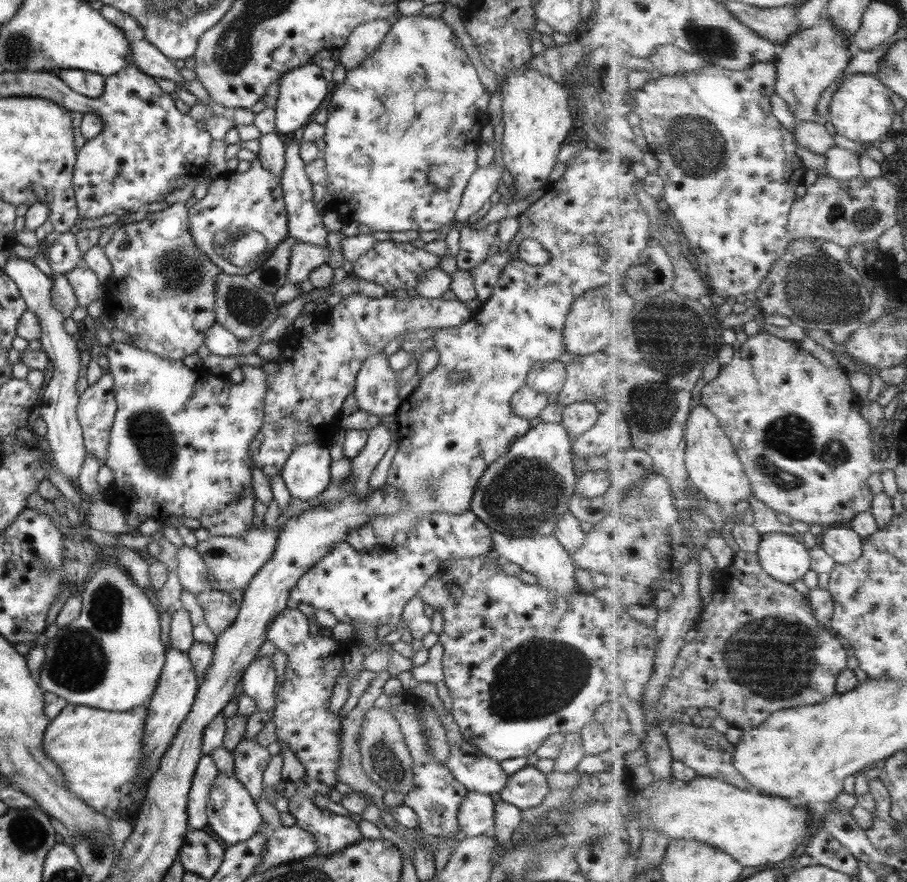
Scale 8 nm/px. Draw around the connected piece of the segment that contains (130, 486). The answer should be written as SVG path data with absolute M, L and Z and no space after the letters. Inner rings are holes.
M112 341L107 346L105 352L108 358L107 368L105 369L112 376L112 387L114 399L116 402L116 411L114 419L109 431L108 447L106 458L103 460L102 466L108 469L108 472L113 475L111 486L106 489L105 499L109 504L121 510L121 514L125 516L125 522L132 531L137 532L137 527L140 523L147 519L164 520L169 516L179 516L183 519L192 518L199 522L199 525L210 536L233 536L233 538L241 538L245 531L253 526L253 503L255 502L255 494L251 485L251 469L252 462L248 451L249 444L252 443L253 437L261 428L264 408L263 401L266 393L266 378L268 377L261 371L260 367L252 365L241 366L243 378L240 383L233 383L226 376L225 380L217 378L217 375L211 376L207 374L207 370L202 366L196 369L190 369L183 365L181 360L169 360L168 358L159 358L146 350L139 350L129 343ZM217 452L228 453L228 458L225 460L217 460Z

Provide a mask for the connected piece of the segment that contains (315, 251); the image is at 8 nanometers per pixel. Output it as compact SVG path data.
M296 242L289 255L286 280L299 288L299 282L306 280L309 272L322 265L324 259L325 251L320 246Z

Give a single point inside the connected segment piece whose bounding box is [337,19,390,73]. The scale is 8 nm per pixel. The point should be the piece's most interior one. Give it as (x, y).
(365, 38)

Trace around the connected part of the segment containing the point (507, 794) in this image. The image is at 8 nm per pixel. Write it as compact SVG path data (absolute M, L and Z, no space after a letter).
M525 766L508 775L499 796L503 802L507 802L519 810L525 810L541 804L549 790L545 775L534 767Z

